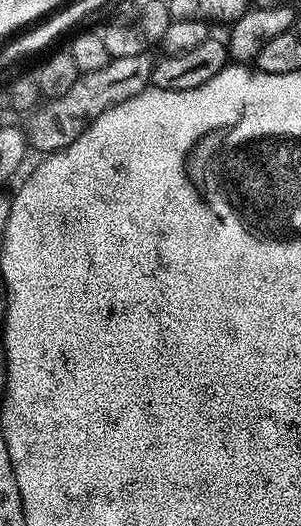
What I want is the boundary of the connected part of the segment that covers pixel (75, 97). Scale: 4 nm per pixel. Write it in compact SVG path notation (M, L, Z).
M146 52L114 57L110 58L109 63L101 69L80 74L77 82L67 91L66 95L50 100L44 104L47 106L40 106L34 112L35 122L25 131L30 148L39 150L39 153L57 152L60 149L65 149L103 111L107 111L121 102L126 102L127 99L133 98L148 88L152 80L154 66L149 57Z

